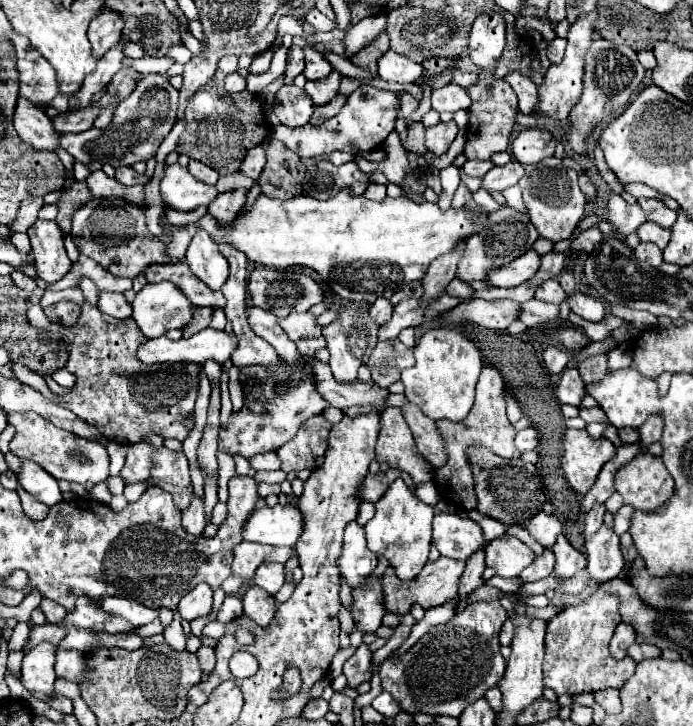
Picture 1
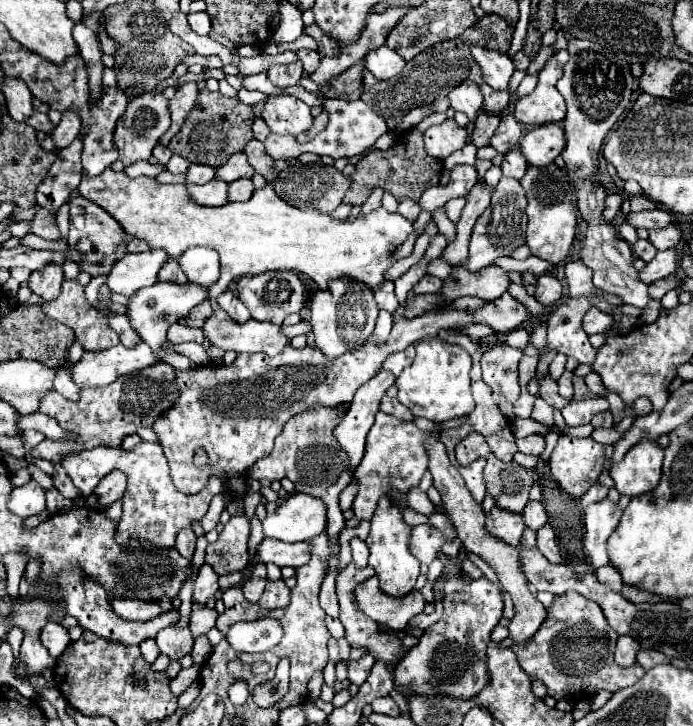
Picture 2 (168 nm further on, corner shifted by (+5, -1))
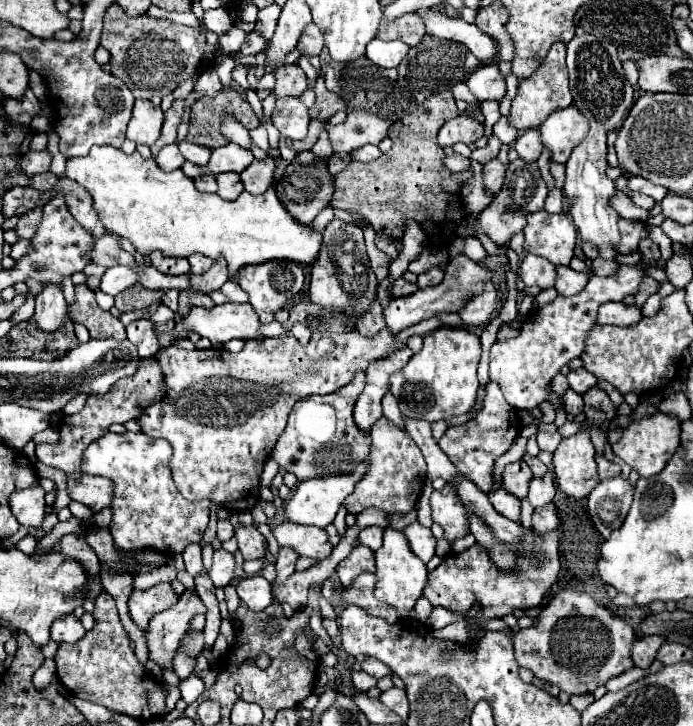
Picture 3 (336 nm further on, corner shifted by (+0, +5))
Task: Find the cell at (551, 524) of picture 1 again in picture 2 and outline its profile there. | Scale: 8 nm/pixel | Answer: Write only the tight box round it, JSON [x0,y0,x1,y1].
[523,502,547,532]

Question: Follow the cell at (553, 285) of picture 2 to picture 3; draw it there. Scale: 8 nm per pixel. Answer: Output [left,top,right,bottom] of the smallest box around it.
[556,266,590,296]

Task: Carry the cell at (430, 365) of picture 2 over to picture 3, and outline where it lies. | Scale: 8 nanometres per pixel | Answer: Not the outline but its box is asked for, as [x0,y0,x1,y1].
[390,326,480,422]

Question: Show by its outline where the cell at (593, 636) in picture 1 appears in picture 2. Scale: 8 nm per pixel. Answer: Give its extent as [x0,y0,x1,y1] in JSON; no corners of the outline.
[513,592,645,702]

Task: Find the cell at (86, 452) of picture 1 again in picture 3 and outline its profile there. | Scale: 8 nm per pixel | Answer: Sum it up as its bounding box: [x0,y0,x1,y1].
[82,432,210,554]

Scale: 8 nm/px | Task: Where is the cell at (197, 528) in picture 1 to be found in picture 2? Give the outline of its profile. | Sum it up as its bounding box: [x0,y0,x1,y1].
[175,528,195,560]

